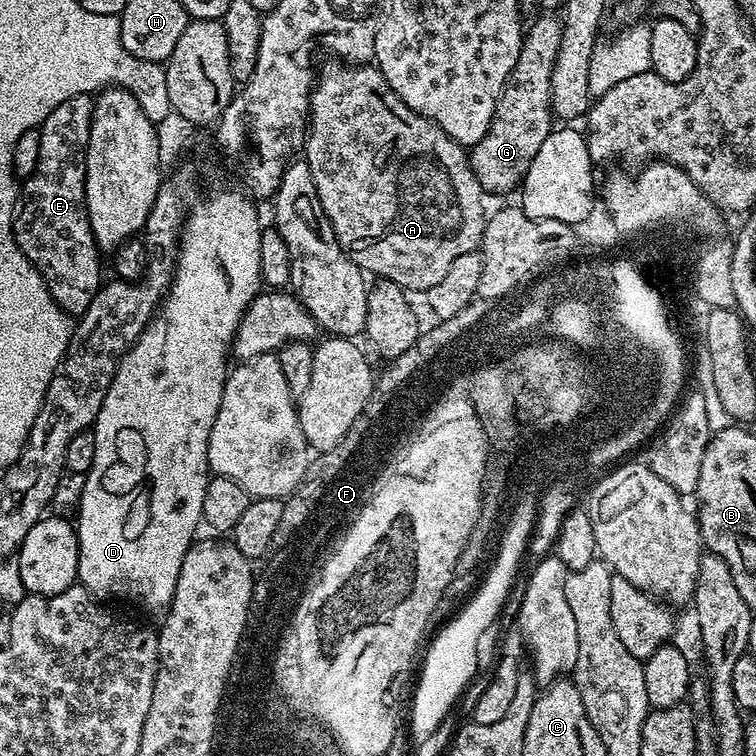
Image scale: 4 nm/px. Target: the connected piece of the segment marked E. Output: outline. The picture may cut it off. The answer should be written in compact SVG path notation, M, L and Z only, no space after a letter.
M89 94L66 98L66 102L57 106L40 125L38 166L34 174L23 181L22 199L16 219L12 221L16 245L36 267L38 274L42 274L54 302L73 318L84 313L96 297L96 291L102 287L102 249L96 244L84 201L86 150L93 103Z

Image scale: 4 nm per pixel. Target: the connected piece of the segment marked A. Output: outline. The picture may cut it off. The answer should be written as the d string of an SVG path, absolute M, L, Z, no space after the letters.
M328 58L328 61L320 68L320 77L314 80L314 87L308 97L310 115L308 118L308 135L304 138L302 158L310 166L314 186L318 190L318 198L322 202L322 210L326 210L326 218L330 218L330 226L334 230L336 240L340 248L354 261L359 268L373 277L392 280L399 288L403 288L412 294L419 294L430 286L434 286L450 270L451 264L462 254L470 254L479 249L484 237L484 225L486 223L486 211L484 212L484 200L486 193L478 182L478 178L472 169L472 162L465 145L459 144L454 138L450 138L438 127L433 120L419 116L386 82L386 78L375 66L353 66L347 62L341 62L336 58Z

